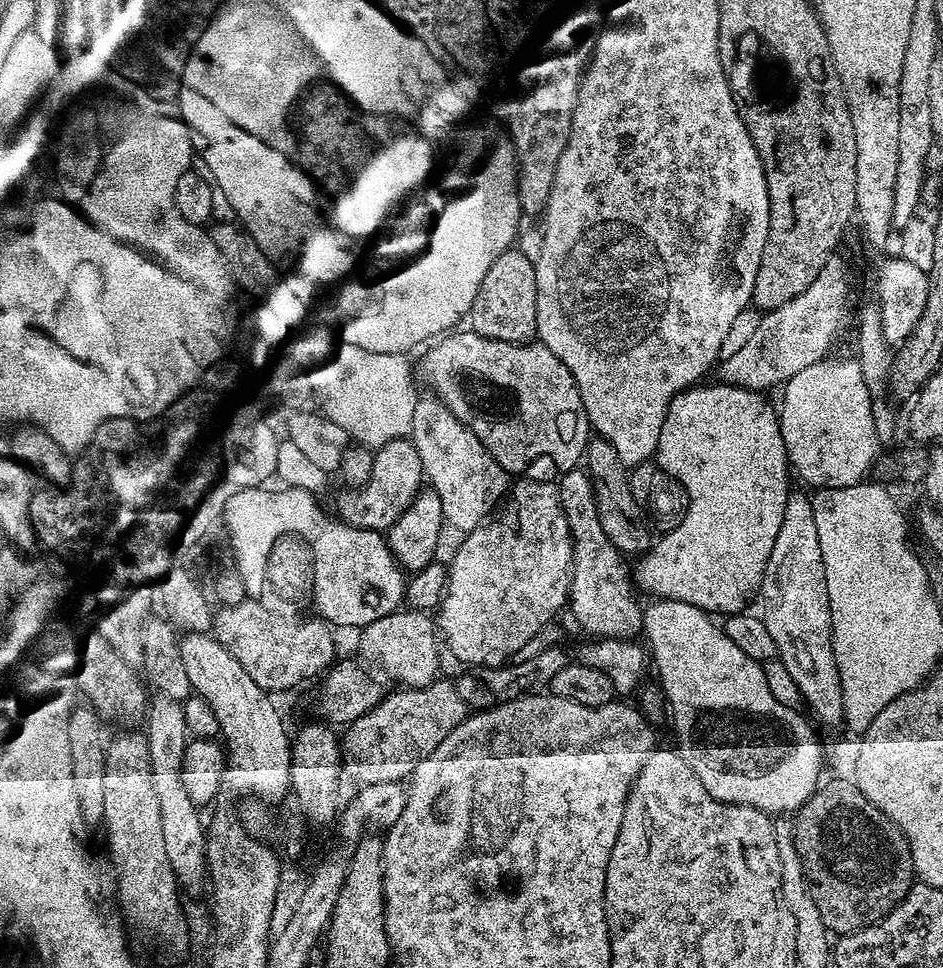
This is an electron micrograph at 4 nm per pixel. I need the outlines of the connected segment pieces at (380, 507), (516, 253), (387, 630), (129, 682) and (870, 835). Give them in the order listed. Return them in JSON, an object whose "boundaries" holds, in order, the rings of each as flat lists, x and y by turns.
{"boundaries":[[[411,439,386,442,381,448,375,449,370,482,355,490,341,491,334,507,335,515,356,528,387,530,412,505,413,498,422,491,425,480,422,458,418,458,418,450,414,450]],[[513,246,494,258,494,266,490,266,486,278,482,278,482,286,472,303,471,331,502,342,527,344,536,336,537,302,536,265,520,252,519,247]],[[397,610,386,614,386,618,378,618,378,622,370,622,359,633,360,652,365,656,363,659,369,665,377,664,390,679,397,680,400,683,397,685,404,688,425,688,430,686,438,679,439,672,436,671,440,668,440,644,442,648,442,640,438,635,437,621,433,617,431,620,428,616,431,615,424,610]],[[95,630,88,631,84,640,81,639,80,649,78,652,78,663,76,671,76,687,81,697,94,709,95,713,99,715,100,719,128,730,141,727,145,723,146,713,150,701,149,693,138,678,135,667,125,662,121,655,114,650,111,642,107,641,102,634,98,634]],[[836,804,836,808,806,808,803,805,794,816,794,835,814,906,818,906,818,914,822,914,822,922,829,933,837,937,849,936,886,918,886,914,906,898,916,880,910,846,902,830,877,808,860,808,860,804]]]}

